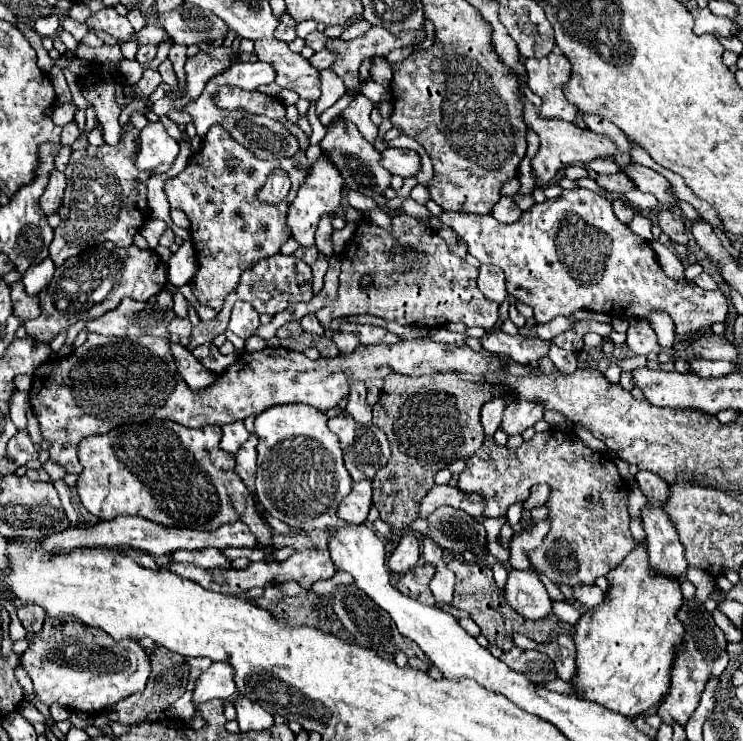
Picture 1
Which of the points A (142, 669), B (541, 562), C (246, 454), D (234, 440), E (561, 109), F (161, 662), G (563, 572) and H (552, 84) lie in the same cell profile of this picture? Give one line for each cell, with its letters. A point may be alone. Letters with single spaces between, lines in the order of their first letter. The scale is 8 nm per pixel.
A
B G
C
D
E H
F

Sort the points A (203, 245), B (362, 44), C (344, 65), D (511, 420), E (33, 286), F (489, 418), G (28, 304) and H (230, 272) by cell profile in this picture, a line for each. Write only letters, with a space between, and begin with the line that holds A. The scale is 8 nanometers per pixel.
A H
B C
D
E
F
G

